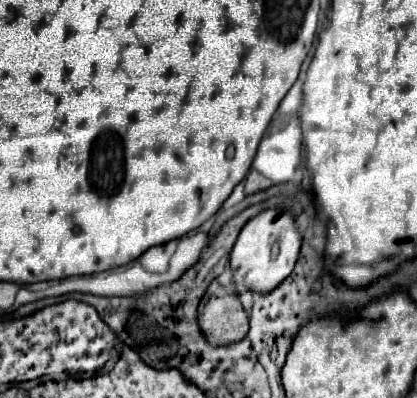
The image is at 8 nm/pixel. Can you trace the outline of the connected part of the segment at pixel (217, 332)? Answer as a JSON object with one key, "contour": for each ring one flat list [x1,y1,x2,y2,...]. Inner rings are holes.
{"contour":[[216,283,208,285,200,301,198,323,210,345,234,343,248,333,248,315,238,293,222,289,222,295,216,295]]}

